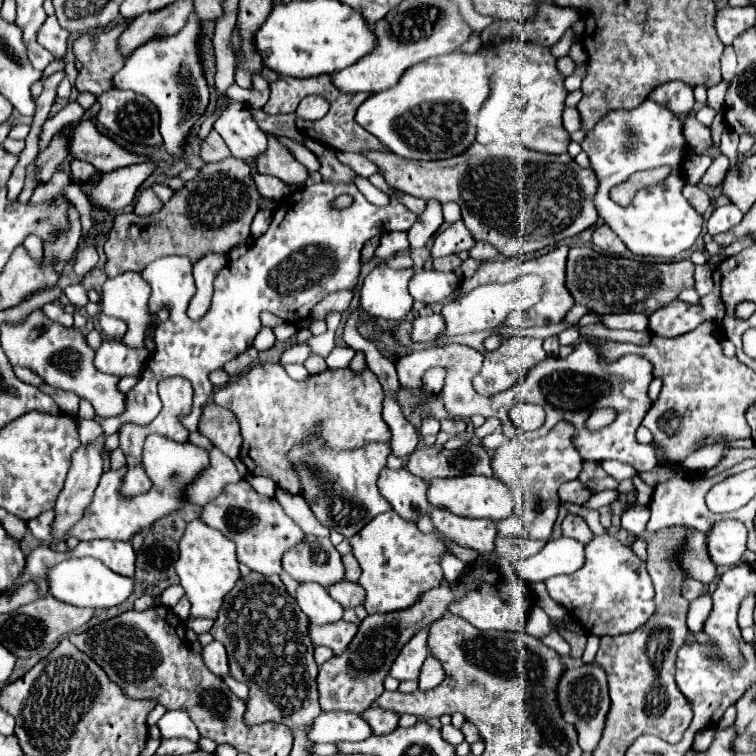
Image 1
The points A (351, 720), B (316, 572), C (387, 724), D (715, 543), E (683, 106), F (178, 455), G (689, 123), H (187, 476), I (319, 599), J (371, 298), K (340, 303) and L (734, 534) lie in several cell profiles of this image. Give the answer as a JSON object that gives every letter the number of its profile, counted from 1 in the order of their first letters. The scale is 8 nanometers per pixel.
{"A":1,"B":2,"C":3,"D":4,"E":5,"F":6,"G":7,"H":6,"I":8,"J":9,"K":10,"L":4}

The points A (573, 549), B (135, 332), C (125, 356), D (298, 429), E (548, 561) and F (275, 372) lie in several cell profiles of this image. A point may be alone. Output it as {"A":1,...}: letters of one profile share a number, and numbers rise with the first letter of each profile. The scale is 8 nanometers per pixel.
{"A":1,"B":2,"C":3,"D":4,"E":1,"F":4}

